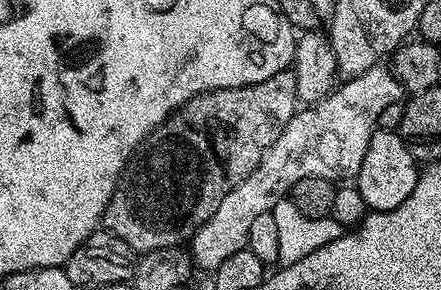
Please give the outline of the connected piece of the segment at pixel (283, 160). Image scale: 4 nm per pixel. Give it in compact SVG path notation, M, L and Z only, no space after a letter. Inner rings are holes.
M378 66L355 78L338 83L333 91L317 104L310 104L294 112L291 122L283 126L283 134L279 134L279 138L275 138L267 154L263 154L259 166L255 166L255 170L251 170L251 174L247 174L247 178L243 178L239 186L232 188L227 198L219 202L215 214L211 214L211 218L207 218L207 222L203 222L203 226L197 228L197 233L191 241L194 265L200 271L202 268L203 271L209 272L208 274L216 273L217 268L223 266L227 258L231 258L231 254L247 247L249 231L255 223L255 218L259 218L259 214L272 212L273 207L280 200L286 199L292 193L295 182L303 182L303 178L323 178L334 182L352 181L357 175L359 166L363 166L363 154L367 154L367 142L371 142L373 133L378 131L379 114L383 114L387 106L398 103L402 96L403 89L397 77L388 67Z

